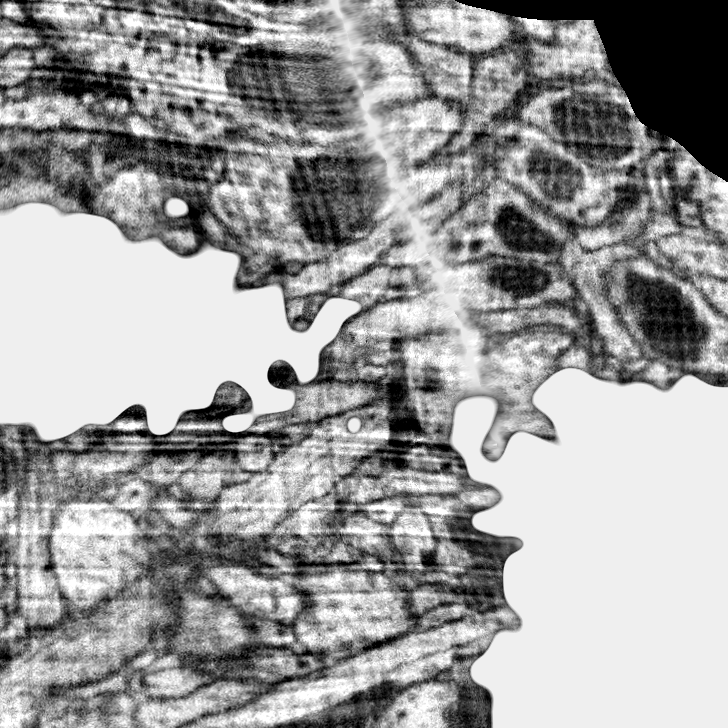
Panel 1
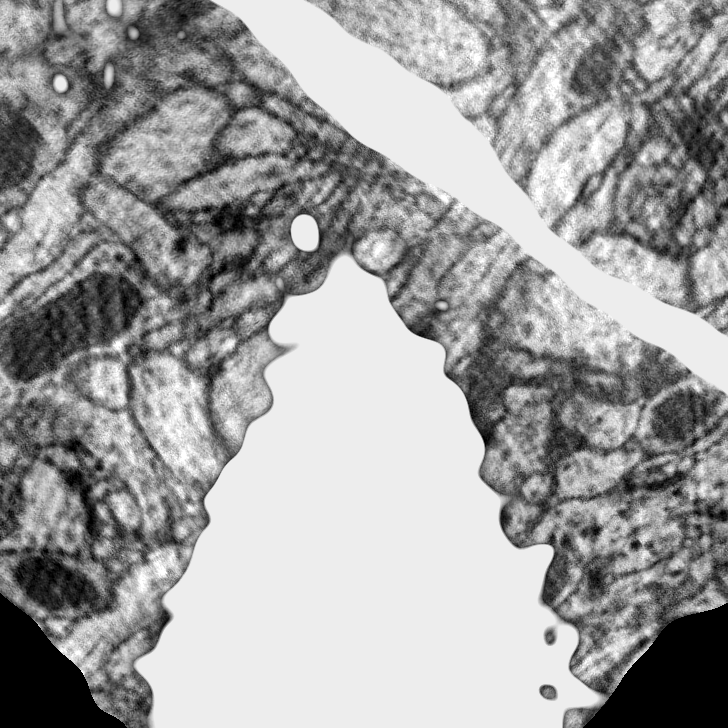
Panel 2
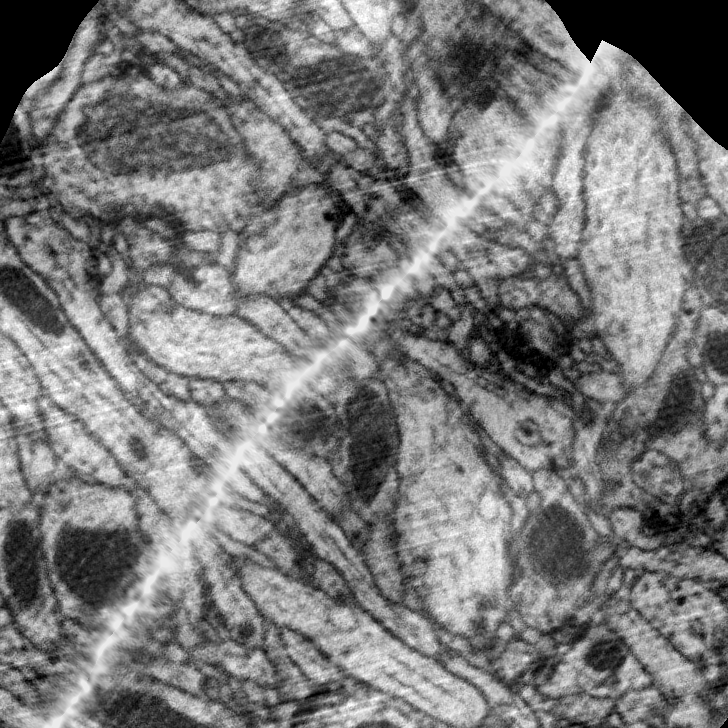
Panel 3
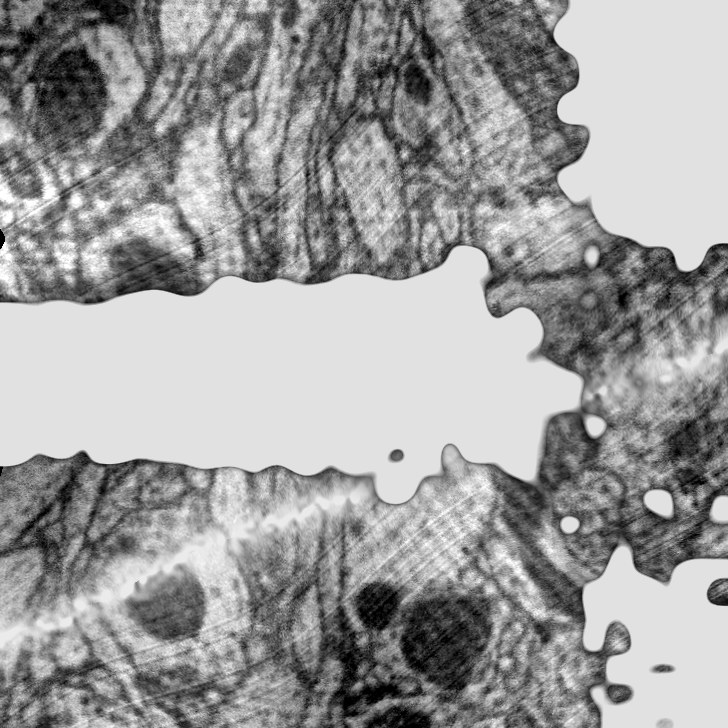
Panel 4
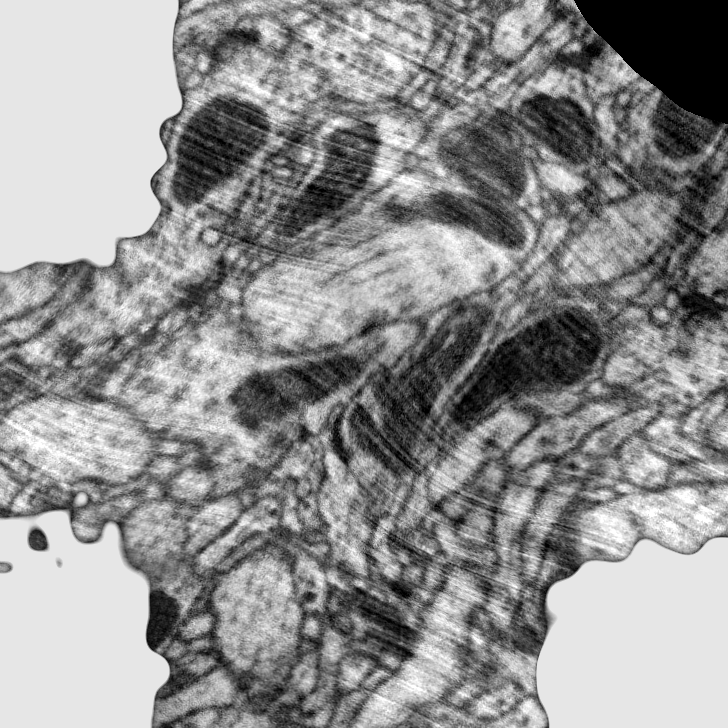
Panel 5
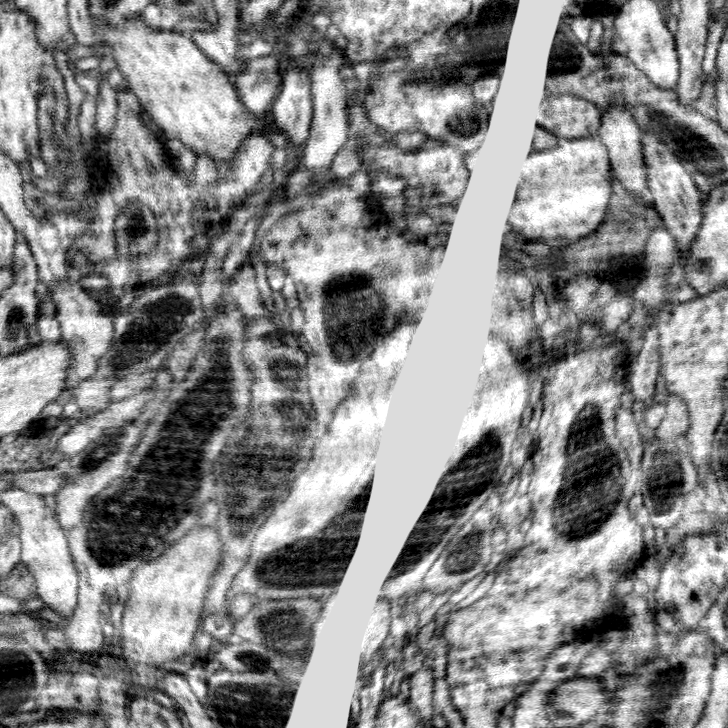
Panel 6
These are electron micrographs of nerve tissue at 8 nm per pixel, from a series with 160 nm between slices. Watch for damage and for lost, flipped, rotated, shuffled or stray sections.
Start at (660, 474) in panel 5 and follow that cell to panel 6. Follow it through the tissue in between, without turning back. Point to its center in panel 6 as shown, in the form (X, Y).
(45, 552)

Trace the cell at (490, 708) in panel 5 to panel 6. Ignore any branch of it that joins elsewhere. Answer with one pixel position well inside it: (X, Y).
(12, 324)

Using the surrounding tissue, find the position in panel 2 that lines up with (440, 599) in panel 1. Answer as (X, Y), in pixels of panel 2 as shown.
(113, 212)

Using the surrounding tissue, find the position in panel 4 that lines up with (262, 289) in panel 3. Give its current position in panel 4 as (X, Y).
(455, 239)

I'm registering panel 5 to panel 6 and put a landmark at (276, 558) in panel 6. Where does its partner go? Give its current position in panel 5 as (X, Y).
(489, 234)

